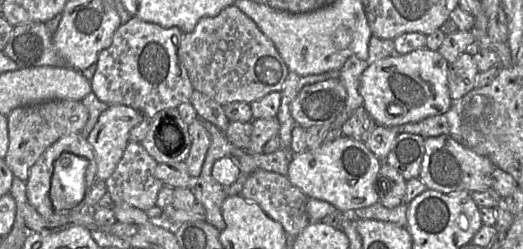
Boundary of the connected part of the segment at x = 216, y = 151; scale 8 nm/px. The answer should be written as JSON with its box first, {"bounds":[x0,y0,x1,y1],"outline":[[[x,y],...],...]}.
{"bounds":[191,120,293,231],"outline":[[[202,120],[202,123],[209,133],[210,147],[207,151],[200,175],[193,180],[191,189],[194,193],[196,203],[202,204],[205,209],[205,221],[219,231],[222,231],[226,227],[221,209],[223,201],[229,196],[240,195],[246,179],[256,170],[266,170],[287,176],[293,153],[291,149],[279,148],[270,154],[253,154],[232,145],[227,140],[225,134],[214,124],[206,120]]]}

